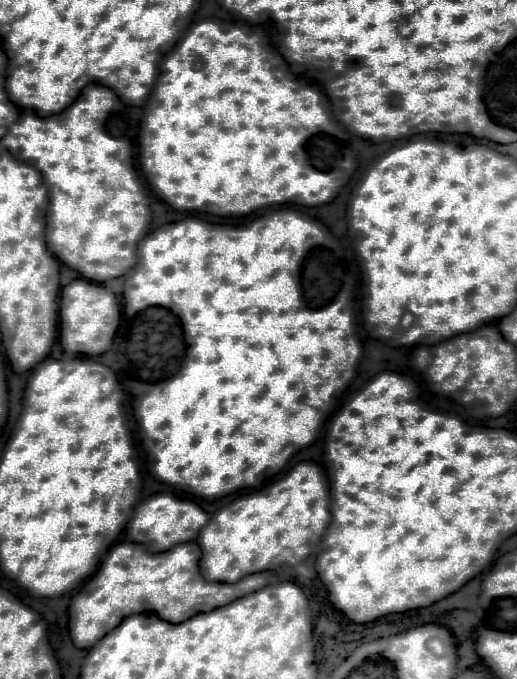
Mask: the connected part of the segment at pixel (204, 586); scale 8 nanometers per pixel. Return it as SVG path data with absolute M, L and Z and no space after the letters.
M195 541L181 543L163 553L151 553L139 543L119 543L109 549L99 571L69 603L69 637L75 647L89 649L125 617L155 613L169 623L183 623L197 613L223 607L269 583L269 573L253 573L237 583L209 583L199 573L201 549Z

